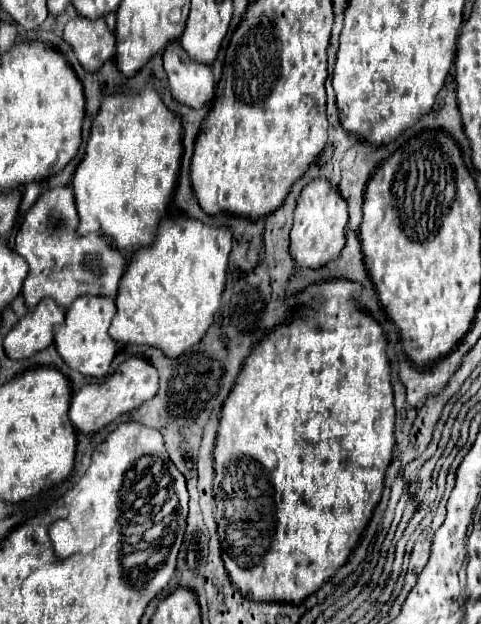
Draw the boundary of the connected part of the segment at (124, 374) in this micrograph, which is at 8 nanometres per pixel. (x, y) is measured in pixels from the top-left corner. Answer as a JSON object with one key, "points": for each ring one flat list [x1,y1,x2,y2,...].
{"points":[[130,356,120,364,120,368,102,384,84,384,72,398,70,406,70,418,76,430,90,434,94,430,100,430,108,426,112,420,120,418,122,414,138,408,146,400,154,398,158,392,158,372,152,366,150,360,142,356]]}

